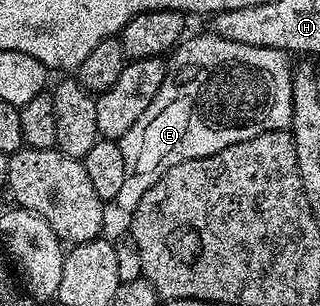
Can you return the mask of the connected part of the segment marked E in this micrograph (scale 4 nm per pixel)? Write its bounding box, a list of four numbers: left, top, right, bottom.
[115,31,294,211]

